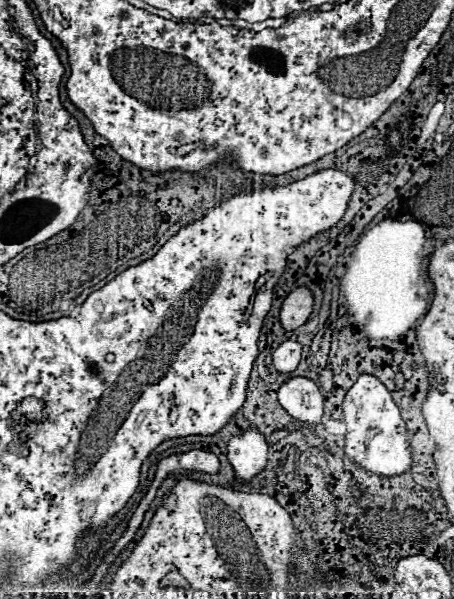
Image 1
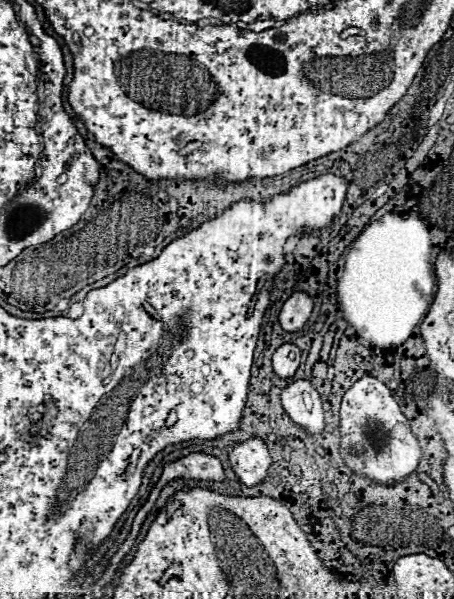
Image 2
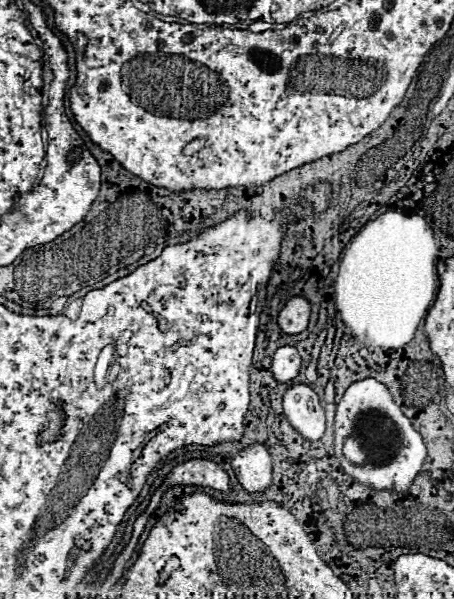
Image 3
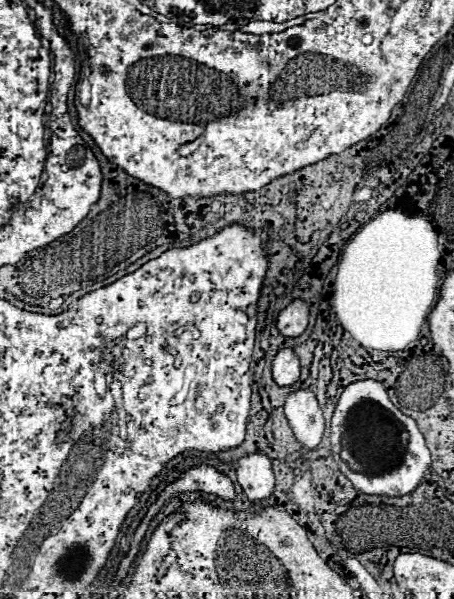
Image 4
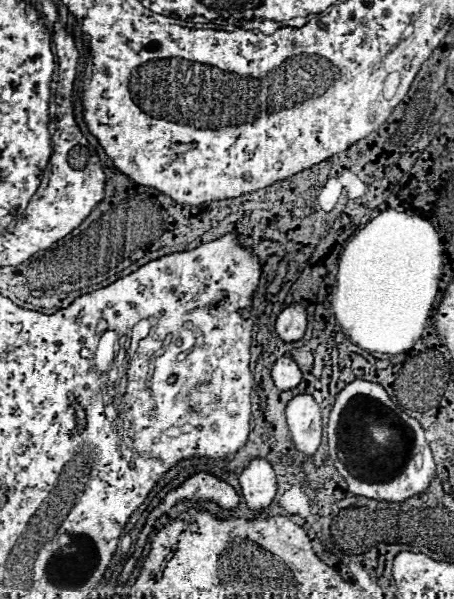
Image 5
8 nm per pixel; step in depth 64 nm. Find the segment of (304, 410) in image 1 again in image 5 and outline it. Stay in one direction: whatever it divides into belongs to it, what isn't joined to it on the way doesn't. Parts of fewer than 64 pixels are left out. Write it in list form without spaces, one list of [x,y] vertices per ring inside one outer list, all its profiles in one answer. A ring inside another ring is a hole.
[[[298,394],[288,402],[286,420],[292,434],[294,448],[304,456],[314,456],[322,436],[320,408],[310,394]]]

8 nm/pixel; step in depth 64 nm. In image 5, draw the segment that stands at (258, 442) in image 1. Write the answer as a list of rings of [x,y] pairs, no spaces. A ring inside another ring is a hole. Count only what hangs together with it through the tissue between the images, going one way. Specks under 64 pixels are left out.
[[[252,460],[250,466],[238,476],[242,496],[250,510],[262,512],[266,510],[276,496],[276,476],[268,460]]]

